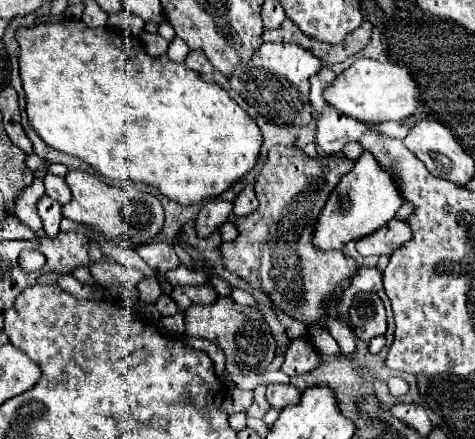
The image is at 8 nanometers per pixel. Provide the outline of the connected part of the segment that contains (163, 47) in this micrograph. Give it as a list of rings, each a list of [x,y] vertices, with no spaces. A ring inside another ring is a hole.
[[[143,30],[141,32],[141,40],[143,40],[143,46],[145,46],[145,52],[149,56],[153,56],[153,58],[157,58],[157,56],[161,56],[161,54],[167,52],[169,42],[165,38],[161,38],[159,34],[149,34],[147,30]]]

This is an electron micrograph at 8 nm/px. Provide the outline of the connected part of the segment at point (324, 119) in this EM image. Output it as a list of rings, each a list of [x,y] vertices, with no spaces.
[[[323,108],[323,112],[317,118],[315,142],[325,154],[337,154],[347,142],[359,140],[359,136],[365,130],[365,124],[349,116],[341,116],[341,112],[337,112],[335,108]]]

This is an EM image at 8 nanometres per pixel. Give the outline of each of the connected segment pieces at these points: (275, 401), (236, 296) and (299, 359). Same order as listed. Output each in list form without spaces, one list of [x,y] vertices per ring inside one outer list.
[[[293,384],[267,386],[267,402],[277,410],[283,410],[285,406],[291,406],[291,404],[299,404],[299,400],[301,400],[301,392]]]
[[[233,288],[231,298],[233,298],[237,304],[249,304],[249,306],[257,306],[257,304],[259,304],[251,292],[241,290],[241,288]]]
[[[295,338],[295,340],[291,340],[291,344],[287,348],[285,364],[281,370],[289,376],[297,376],[297,374],[311,372],[311,370],[319,368],[321,364],[323,364],[323,360],[317,354],[317,350],[313,348],[313,344],[305,338]]]

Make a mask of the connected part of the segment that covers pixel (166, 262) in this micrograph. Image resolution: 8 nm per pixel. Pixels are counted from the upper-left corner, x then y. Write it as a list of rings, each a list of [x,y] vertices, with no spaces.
[[[169,242],[139,246],[137,254],[147,262],[149,268],[153,268],[157,272],[167,272],[167,270],[177,268],[177,254],[173,250],[173,244],[169,244]]]

